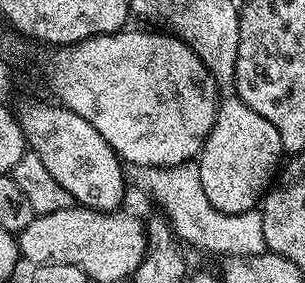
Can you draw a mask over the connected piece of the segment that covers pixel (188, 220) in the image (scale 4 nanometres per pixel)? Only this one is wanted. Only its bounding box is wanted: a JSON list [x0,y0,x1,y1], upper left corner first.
[130,165,268,257]

